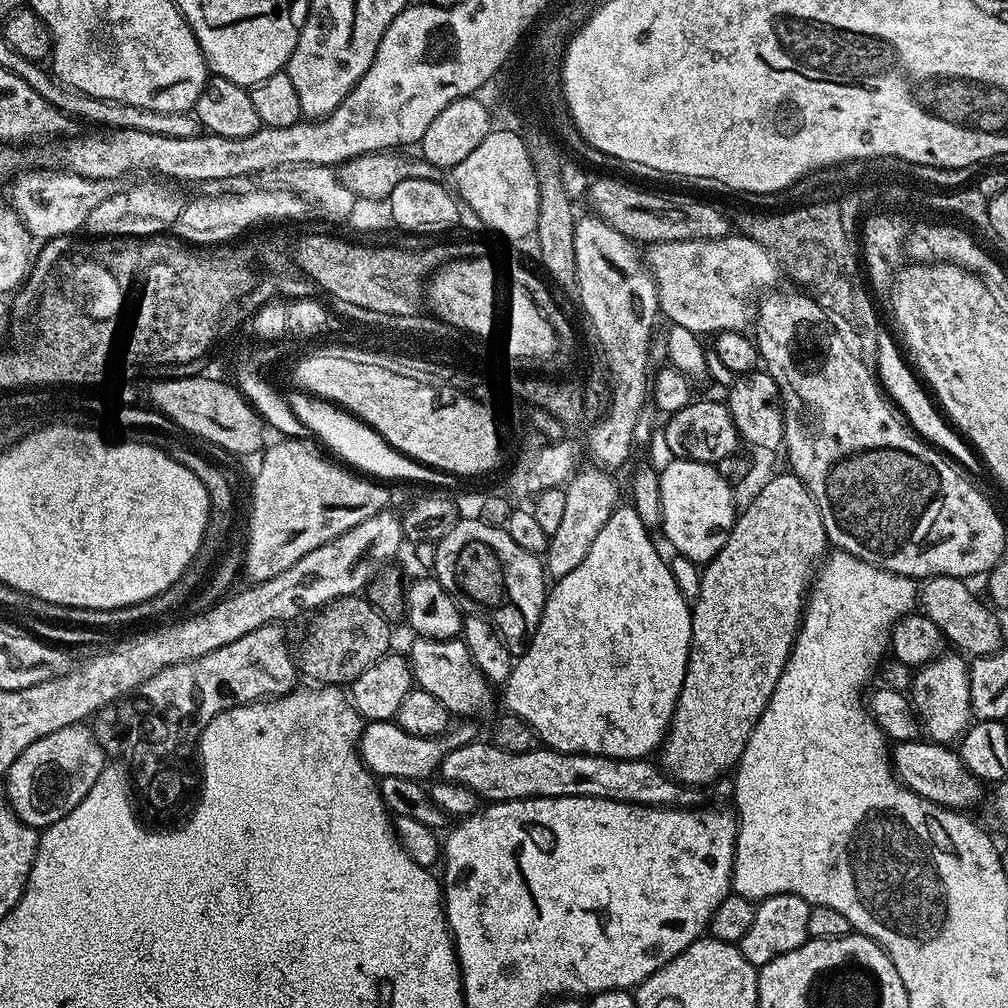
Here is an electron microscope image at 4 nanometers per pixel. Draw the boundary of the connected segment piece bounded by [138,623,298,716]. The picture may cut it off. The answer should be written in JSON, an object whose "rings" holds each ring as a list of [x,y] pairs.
{"rings":[[[279,623],[264,624],[250,634],[242,634],[238,642],[230,646],[218,646],[205,656],[187,660],[170,666],[154,678],[150,678],[138,690],[149,702],[161,706],[174,706],[186,710],[189,704],[207,716],[217,716],[226,708],[235,708],[238,704],[253,704],[255,700],[266,700],[284,696],[297,687],[298,664],[288,653],[288,644],[284,641],[284,632]]]}

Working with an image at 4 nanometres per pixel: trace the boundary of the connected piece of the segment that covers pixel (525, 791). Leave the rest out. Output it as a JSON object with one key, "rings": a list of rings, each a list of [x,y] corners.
{"rings":[[[457,744],[446,754],[440,763],[439,775],[447,783],[461,788],[474,790],[477,797],[488,802],[502,800],[531,800],[533,796],[546,798],[562,798],[563,796],[577,796],[578,798],[610,798],[627,804],[648,804],[651,808],[690,808],[701,803],[701,789],[696,786],[681,784],[673,780],[659,763],[651,759],[631,760],[630,758],[610,758],[598,754],[582,754],[581,752],[555,752],[553,748],[538,746],[526,754],[514,754],[498,747],[497,744]]]}

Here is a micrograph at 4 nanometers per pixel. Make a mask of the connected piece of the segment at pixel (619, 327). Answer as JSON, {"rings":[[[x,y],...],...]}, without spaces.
{"rings":[[[587,215],[577,219],[574,230],[574,255],[577,262],[574,288],[576,292],[580,291],[580,304],[588,315],[587,323],[594,323],[600,348],[608,355],[606,365],[611,387],[606,418],[599,419],[593,428],[588,438],[588,450],[597,465],[617,470],[627,460],[632,444],[636,442],[634,426],[645,411],[644,403],[650,400],[648,364],[654,339],[652,331],[656,328],[656,316],[660,312],[660,299],[637,241],[607,224],[601,216]]]}

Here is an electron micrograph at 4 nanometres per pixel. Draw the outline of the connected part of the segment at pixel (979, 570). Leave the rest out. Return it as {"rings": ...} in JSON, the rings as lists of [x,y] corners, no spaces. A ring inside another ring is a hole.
{"rings":[[[772,290],[761,299],[758,304],[758,315],[754,320],[754,339],[756,347],[760,349],[760,359],[763,367],[777,383],[780,391],[780,402],[784,416],[784,441],[782,452],[788,455],[787,467],[792,475],[797,476],[810,490],[814,502],[818,506],[818,514],[822,514],[822,526],[828,535],[828,543],[833,549],[854,554],[862,562],[870,562],[887,572],[911,576],[913,578],[927,578],[930,576],[968,576],[983,577],[996,563],[1006,555],[1004,548],[1004,524],[996,513],[996,508],[967,480],[969,477],[955,463],[949,462],[931,444],[925,443],[898,415],[892,400],[888,398],[880,381],[874,375],[873,369],[864,365],[856,357],[852,347],[840,335],[828,313],[818,306],[818,302],[807,294],[796,292],[780,292]]]}

